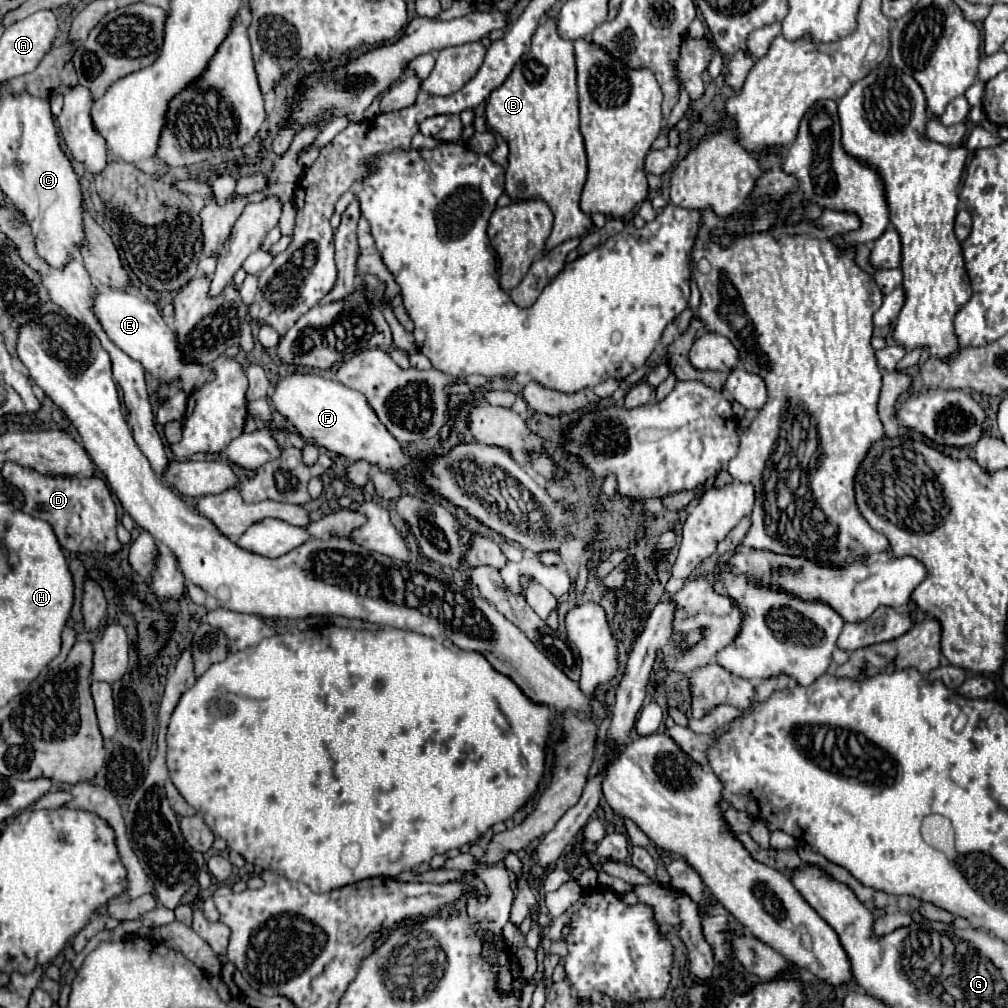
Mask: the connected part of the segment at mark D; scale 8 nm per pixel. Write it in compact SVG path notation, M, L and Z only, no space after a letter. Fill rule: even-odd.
M5 462L5 466L1 468L1 476L25 494L23 512L51 524L61 548L67 548L71 552L95 550L103 554L113 554L121 548L121 542L115 534L119 522L115 502L103 478L55 478L37 474L35 470L17 466L13 462Z

